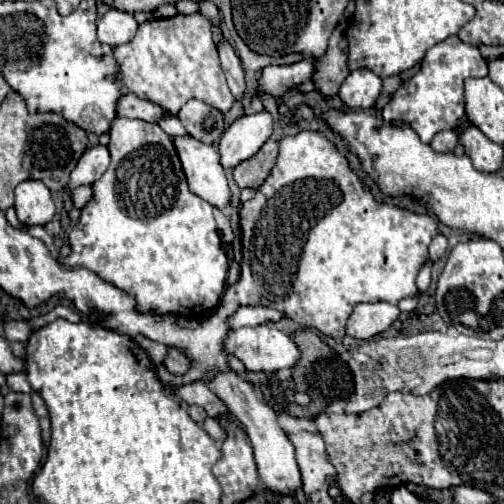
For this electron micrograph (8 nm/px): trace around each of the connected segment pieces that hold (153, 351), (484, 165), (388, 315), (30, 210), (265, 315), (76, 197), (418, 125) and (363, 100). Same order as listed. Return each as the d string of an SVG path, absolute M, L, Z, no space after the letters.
M139 334L139 336L135 336L133 338L149 356L151 356L151 360L153 360L153 364L163 364L163 360L165 360L165 356L167 356L167 350L169 350L169 346L165 346L165 344L161 344L161 342L155 342L155 340L149 340L147 336L143 336L143 334Z
M469 126L459 140L463 140L465 154L471 158L475 170L497 172L503 168L503 148L491 142L477 126Z
M389 302L357 304L347 320L347 334L359 340L369 340L385 332L399 318L399 308Z
M23 180L15 188L15 210L27 226L43 226L55 216L55 202L51 190L41 180Z
M239 306L227 318L227 326L229 326L229 330L239 330L243 326L259 326L259 324L267 324L267 322L277 322L279 318L283 318L281 312L275 312L265 306Z
M77 186L71 194L73 194L73 206L75 208L83 208L83 204L87 204L87 200L91 200L91 188L89 186Z
M449 36L447 40L435 44L423 58L419 72L409 78L399 90L395 90L391 100L381 110L383 120L407 124L417 132L423 144L429 144L437 132L453 130L465 114L463 82L467 78L483 76L487 76L487 60L479 54L477 46L461 42L459 36Z
M369 68L353 70L339 88L339 98L349 108L373 108L377 96L381 92L381 78L373 74Z

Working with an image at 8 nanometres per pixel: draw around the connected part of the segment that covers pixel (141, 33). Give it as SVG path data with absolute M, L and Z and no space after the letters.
M199 12L143 22L135 38L127 44L115 46L113 52L121 68L121 82L125 90L167 108L171 116L177 116L179 108L191 98L203 100L221 112L227 112L235 102L227 88L223 70L219 68L215 42L211 38L211 24Z

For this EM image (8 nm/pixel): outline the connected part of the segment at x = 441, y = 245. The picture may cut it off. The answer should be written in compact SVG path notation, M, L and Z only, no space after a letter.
M437 234L429 246L429 260L439 260L447 250L447 238L443 234Z

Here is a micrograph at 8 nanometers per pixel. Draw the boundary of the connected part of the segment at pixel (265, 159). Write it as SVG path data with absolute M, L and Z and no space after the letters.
M267 140L255 156L251 156L249 160L243 160L241 164L235 166L233 178L235 178L237 186L239 188L245 188L245 186L259 188L263 184L263 180L269 176L275 160L277 160L277 142Z

